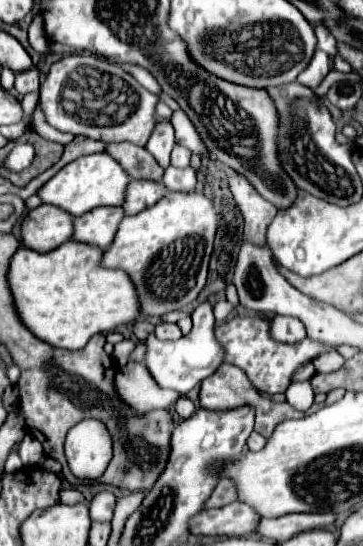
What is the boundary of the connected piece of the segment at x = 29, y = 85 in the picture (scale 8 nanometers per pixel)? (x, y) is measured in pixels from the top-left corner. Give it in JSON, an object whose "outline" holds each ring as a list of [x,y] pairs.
{"outline":[[[30,68],[30,70],[24,70],[24,72],[18,72],[16,74],[16,90],[18,94],[26,94],[26,92],[32,92],[32,90],[38,90],[38,70],[36,68]]]}

